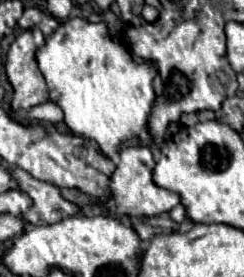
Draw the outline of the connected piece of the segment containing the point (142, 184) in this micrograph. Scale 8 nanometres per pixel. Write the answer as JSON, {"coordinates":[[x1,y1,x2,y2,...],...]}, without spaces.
{"coordinates":[[127,145,121,147,117,157,117,167,109,177,109,197,103,201,103,207,113,215,135,215,135,217,155,217,171,211,179,197,167,189,161,189,153,183,151,171,160,157,160,150,154,146]]}

